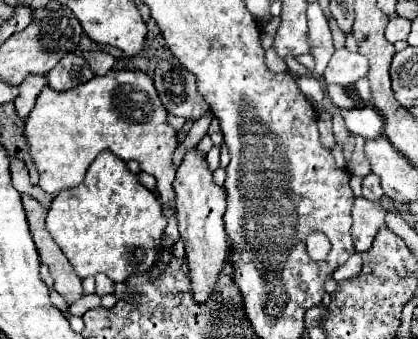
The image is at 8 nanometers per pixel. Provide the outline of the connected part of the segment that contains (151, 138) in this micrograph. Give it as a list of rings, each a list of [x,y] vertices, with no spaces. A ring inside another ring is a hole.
[[[109,70],[105,76],[95,76],[67,92],[45,86],[25,120],[23,134],[39,172],[39,186],[47,194],[59,194],[65,188],[81,184],[95,156],[101,150],[111,150],[125,162],[137,160],[141,170],[157,178],[161,202],[175,206],[171,188],[175,178],[175,166],[171,162],[177,148],[175,128],[167,124],[165,106],[145,72]]]

